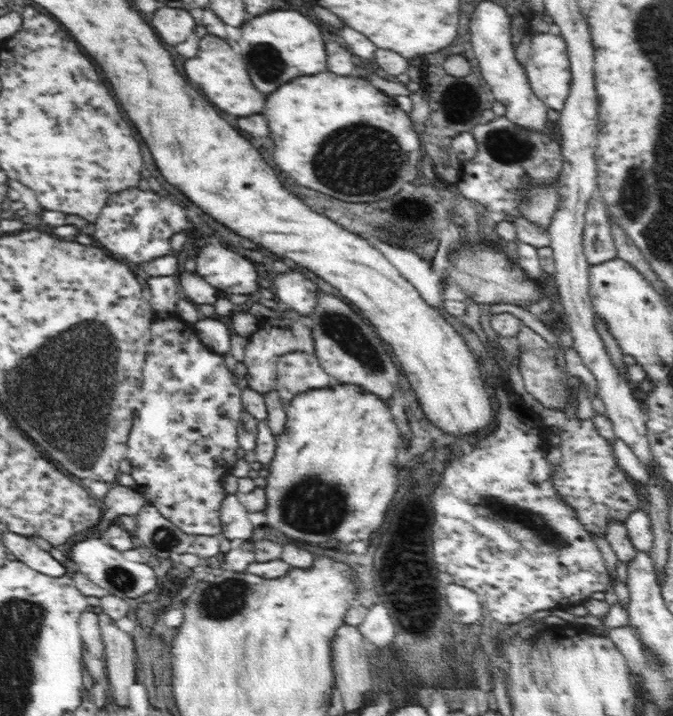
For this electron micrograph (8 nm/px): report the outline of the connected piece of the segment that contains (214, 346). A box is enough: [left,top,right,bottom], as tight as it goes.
[194,316,231,355]

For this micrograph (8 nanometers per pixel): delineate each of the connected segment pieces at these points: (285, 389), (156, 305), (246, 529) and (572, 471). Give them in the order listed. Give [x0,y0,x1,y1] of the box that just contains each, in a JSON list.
[[276,351,332,405],[148,276,183,317],[219,494,254,540],[539,408,640,538]]

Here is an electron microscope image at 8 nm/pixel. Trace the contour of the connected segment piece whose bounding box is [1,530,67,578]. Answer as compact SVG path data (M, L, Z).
M3 530L1 537L7 552L14 554L16 560L28 565L32 570L54 578L67 575L66 567L30 537L6 530Z

